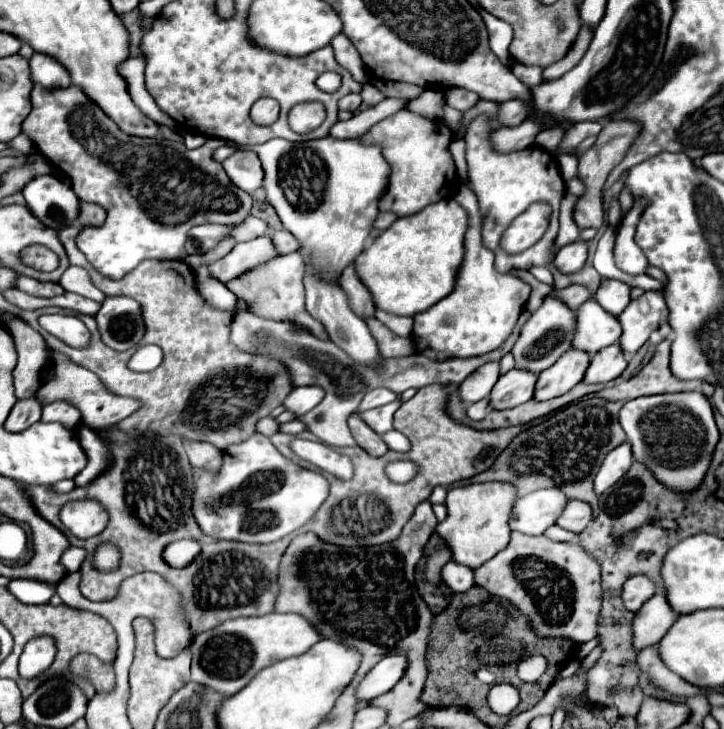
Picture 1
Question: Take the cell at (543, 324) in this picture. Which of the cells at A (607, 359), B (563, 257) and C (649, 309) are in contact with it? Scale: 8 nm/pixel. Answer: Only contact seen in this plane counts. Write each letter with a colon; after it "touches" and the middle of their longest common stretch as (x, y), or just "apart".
A: apart
B: apart
C: apart

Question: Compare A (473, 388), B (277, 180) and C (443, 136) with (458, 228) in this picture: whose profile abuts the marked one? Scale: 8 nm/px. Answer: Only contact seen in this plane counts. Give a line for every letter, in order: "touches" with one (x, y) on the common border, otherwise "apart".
A: apart
B: touches (360, 252)
C: touches (423, 207)

